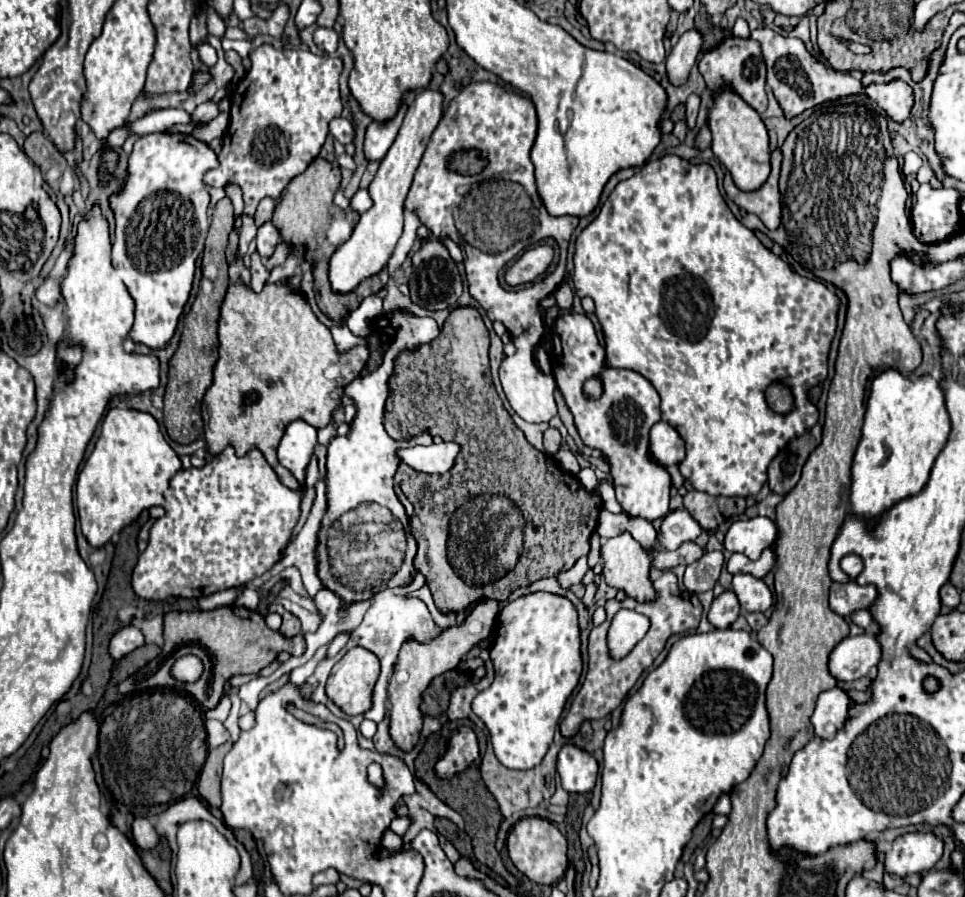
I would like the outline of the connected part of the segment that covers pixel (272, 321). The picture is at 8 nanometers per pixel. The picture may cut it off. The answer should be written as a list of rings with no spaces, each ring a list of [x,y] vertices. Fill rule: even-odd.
[[[242,283],[230,285],[220,311],[218,341],[220,357],[214,365],[214,383],[206,391],[200,407],[208,453],[218,455],[228,445],[232,445],[236,449],[236,455],[244,457],[250,449],[258,449],[262,451],[270,467],[276,471],[278,479],[288,489],[294,489],[294,475],[286,467],[282,467],[276,457],[276,447],[284,435],[284,429],[298,419],[306,421],[316,429],[326,427],[332,419],[334,409],[342,401],[342,381],[352,381],[366,367],[370,357],[368,347],[360,345],[348,353],[338,353],[330,329],[316,319],[306,299],[300,293],[292,291],[288,285],[274,283],[266,283],[262,293],[254,293]],[[330,365],[336,365],[340,369],[340,377],[326,377]]]

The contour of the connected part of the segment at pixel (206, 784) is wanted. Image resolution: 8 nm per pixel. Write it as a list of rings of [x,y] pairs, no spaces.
[[[232,741],[208,749],[208,757],[206,763],[202,767],[200,773],[200,781],[198,781],[198,793],[200,797],[212,805],[212,807],[220,807],[222,799],[220,799],[220,777],[222,777],[222,761],[226,757],[226,753],[232,749]]]

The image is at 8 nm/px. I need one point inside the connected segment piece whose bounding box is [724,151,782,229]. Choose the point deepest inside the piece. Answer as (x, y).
(765, 202)

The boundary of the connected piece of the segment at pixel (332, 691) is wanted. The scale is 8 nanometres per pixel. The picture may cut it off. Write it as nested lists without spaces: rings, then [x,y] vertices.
[[[364,647],[350,649],[332,669],[328,683],[326,683],[326,695],[346,713],[346,715],[358,715],[366,713],[372,707],[372,691],[374,683],[380,675],[380,663],[378,657],[372,651],[366,651]]]

